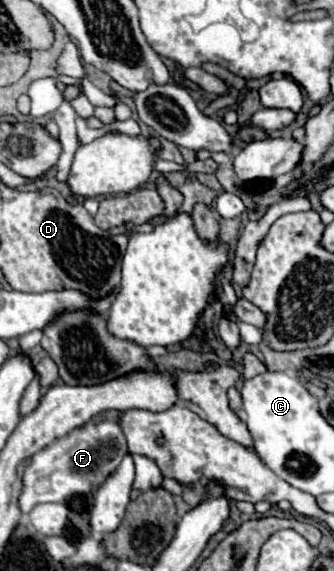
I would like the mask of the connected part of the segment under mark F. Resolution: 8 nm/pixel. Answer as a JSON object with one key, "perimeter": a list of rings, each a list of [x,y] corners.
{"perimeter":[[[88,420],[32,456],[24,472],[20,510],[28,514],[42,502],[64,502],[76,494],[94,494],[128,454],[122,426],[114,420]]]}

